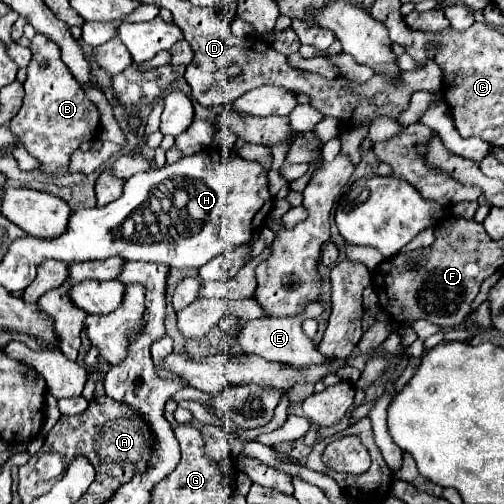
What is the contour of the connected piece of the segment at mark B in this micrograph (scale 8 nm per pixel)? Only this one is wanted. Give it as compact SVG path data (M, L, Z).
M38 32L32 38L30 50L32 50L32 60L28 64L28 78L24 82L24 100L22 100L22 108L18 110L18 114L10 120L10 132L24 144L28 154L34 156L40 162L40 166L36 168L38 172L68 174L68 164L70 164L72 152L76 148L80 148L82 142L96 140L98 124L100 124L100 114L98 114L96 104L86 98L84 90L74 80L74 76L68 70L68 66L62 62L60 48L58 48L58 44L54 40L50 40L48 36Z

